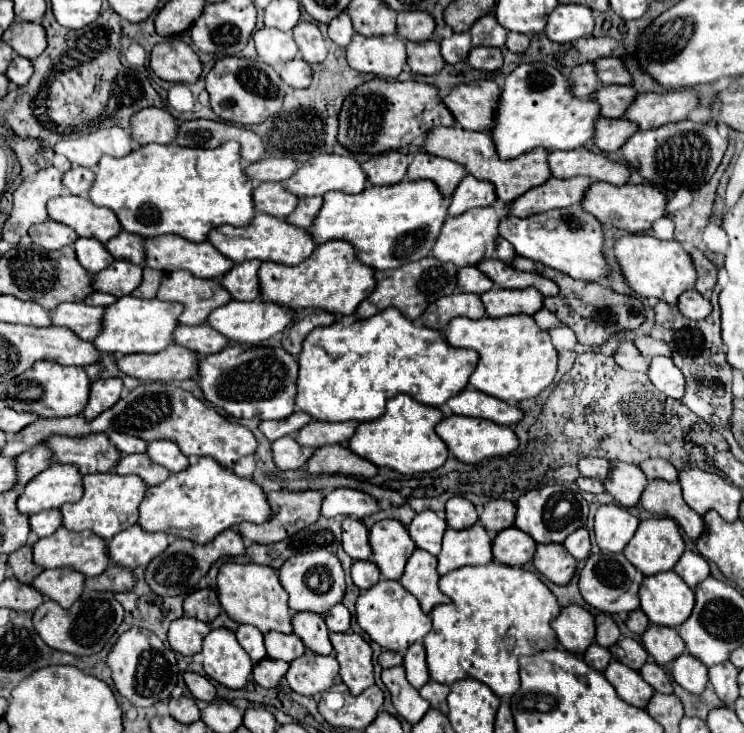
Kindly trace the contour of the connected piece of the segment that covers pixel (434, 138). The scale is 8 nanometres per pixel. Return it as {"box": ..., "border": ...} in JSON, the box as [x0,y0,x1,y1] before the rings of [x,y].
{"box":[422,126,550,204],"border":[[[438,126],[426,134],[422,150],[432,154],[432,156],[448,158],[456,164],[462,164],[466,168],[466,174],[470,174],[478,180],[492,182],[496,186],[498,200],[504,204],[510,204],[512,200],[520,198],[530,188],[540,186],[550,178],[550,168],[546,168],[546,156],[548,154],[544,148],[534,148],[534,150],[530,150],[530,152],[514,158],[514,160],[500,160],[488,132],[470,132],[470,130],[464,130],[458,126],[450,126],[450,128]]]}

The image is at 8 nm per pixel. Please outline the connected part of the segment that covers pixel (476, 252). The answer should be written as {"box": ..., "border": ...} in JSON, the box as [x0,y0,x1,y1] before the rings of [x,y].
{"box":[432,204,510,268],"border":[[[498,204],[490,208],[474,208],[470,212],[464,212],[462,216],[446,218],[440,230],[440,236],[436,238],[436,244],[432,248],[432,256],[442,262],[452,262],[458,268],[476,266],[486,258],[494,258],[494,240],[498,236],[498,224],[508,214],[510,214],[510,208],[504,204]]]}

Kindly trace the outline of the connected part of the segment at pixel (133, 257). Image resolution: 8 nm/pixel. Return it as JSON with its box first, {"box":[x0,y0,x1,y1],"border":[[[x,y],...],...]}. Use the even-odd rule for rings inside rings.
{"box":[104,232,144,264],"border":[[[120,232],[118,236],[110,238],[104,248],[116,258],[116,260],[128,260],[134,264],[144,264],[144,256],[142,256],[142,238],[140,236],[132,236],[130,232]]]}

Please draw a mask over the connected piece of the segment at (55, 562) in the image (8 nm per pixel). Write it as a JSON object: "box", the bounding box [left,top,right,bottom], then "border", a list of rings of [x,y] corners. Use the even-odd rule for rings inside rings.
{"box":[32,526,108,578],"border":[[[62,526],[48,538],[40,538],[34,546],[32,546],[32,554],[34,554],[34,564],[42,566],[42,568],[72,568],[80,574],[84,574],[86,578],[90,576],[98,576],[100,572],[104,572],[108,568],[108,556],[106,556],[106,542],[100,536],[94,536],[94,532],[66,532]]]}

